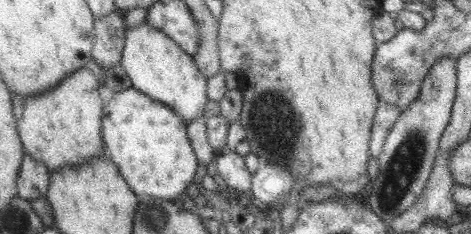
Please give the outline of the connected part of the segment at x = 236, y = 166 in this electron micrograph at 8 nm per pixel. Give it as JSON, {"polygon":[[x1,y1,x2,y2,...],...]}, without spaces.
{"polygon":[[224,146,215,150,215,165,226,184,226,194,251,189,251,174,246,170,242,156]]}

